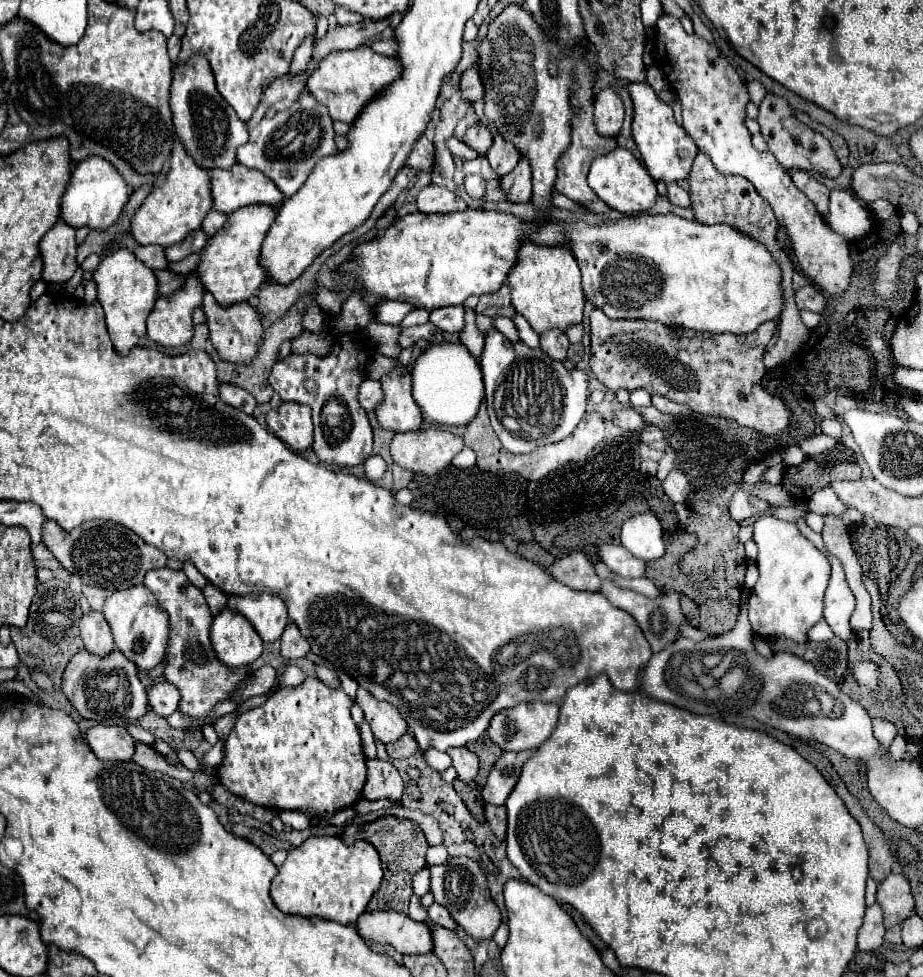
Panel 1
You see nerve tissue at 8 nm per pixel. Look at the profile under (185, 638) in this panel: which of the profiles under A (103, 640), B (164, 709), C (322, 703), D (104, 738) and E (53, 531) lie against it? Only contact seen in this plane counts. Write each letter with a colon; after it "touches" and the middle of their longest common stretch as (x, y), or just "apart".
A: apart
B: touches (177, 690)
C: apart
D: apart
E: touches (150, 570)

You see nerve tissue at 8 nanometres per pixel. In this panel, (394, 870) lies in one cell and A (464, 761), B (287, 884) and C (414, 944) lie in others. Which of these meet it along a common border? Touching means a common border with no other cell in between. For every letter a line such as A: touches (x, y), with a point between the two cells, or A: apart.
A: apart
B: touches (378, 857)
C: touches (387, 909)

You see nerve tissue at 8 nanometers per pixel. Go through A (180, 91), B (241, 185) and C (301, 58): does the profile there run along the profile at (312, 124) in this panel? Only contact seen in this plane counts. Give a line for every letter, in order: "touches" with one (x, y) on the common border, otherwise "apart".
A: touches (240, 146)
B: touches (266, 175)
C: apart

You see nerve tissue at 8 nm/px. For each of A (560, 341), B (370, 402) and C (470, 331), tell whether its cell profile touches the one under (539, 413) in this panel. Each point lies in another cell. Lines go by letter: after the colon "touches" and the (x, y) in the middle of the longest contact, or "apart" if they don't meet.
A: touches (549, 355)
B: apart
C: touches (482, 348)

